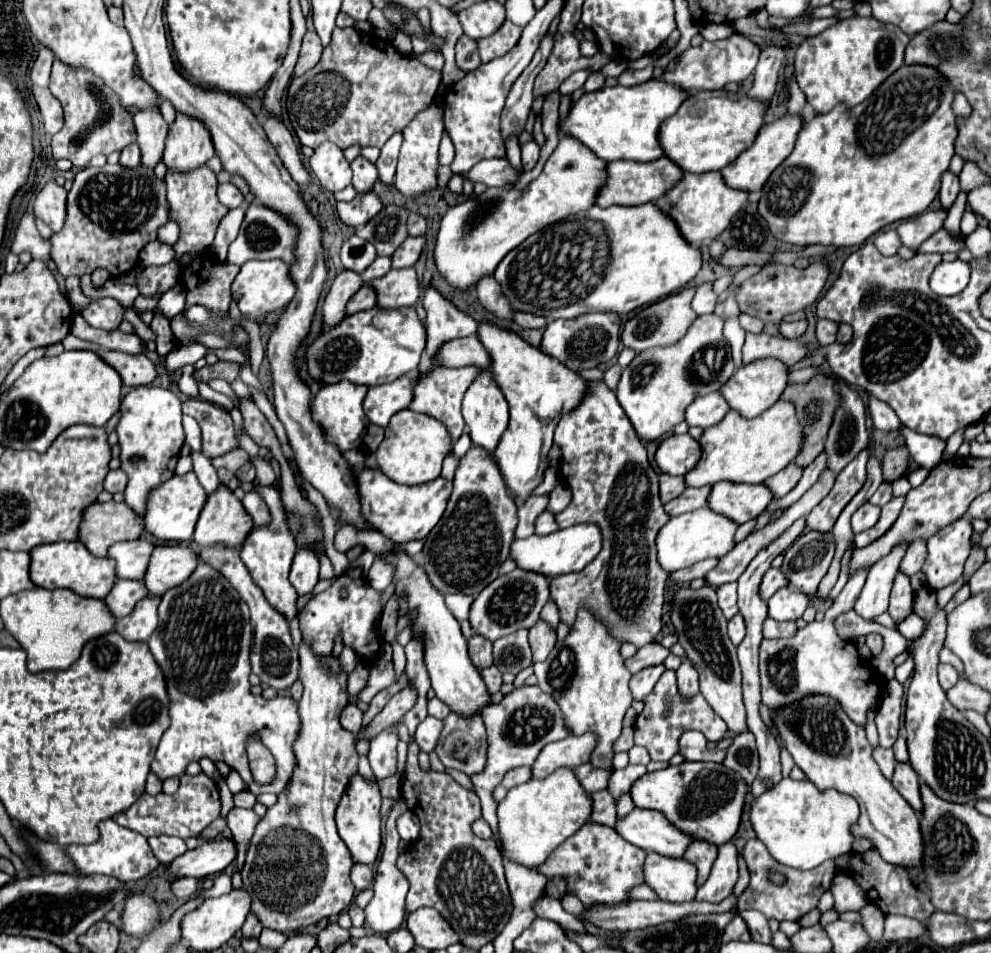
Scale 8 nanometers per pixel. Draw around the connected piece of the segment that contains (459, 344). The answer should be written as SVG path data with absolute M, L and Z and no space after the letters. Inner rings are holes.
M467 336L467 338L455 338L445 342L433 360L435 366L445 366L445 368L459 368L459 366L479 366L487 368L489 366L489 354L479 342L477 336Z

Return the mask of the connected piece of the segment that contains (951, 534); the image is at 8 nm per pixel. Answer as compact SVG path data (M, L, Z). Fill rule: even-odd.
M959 518L959 522L953 522L943 534L935 534L935 538L927 542L927 560L921 572L931 590L937 592L963 574L963 564L971 552L971 534L971 522Z

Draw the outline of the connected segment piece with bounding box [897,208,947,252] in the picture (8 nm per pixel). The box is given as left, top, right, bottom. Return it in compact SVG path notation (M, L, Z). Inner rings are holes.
M935 208L935 210L927 210L919 216L913 216L909 220L903 220L897 226L897 234L903 242L903 246L911 248L913 252L919 250L919 246L937 230L943 228L943 222L947 218L947 210L945 208Z

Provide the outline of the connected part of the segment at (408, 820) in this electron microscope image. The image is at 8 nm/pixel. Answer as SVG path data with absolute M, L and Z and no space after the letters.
M405 810L405 812L397 818L397 830L399 830L399 836L401 836L405 842L415 840L417 834L419 834L419 818L417 818L411 810Z

